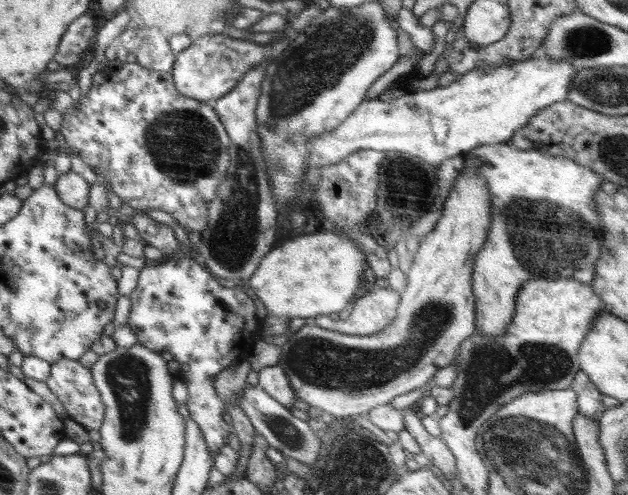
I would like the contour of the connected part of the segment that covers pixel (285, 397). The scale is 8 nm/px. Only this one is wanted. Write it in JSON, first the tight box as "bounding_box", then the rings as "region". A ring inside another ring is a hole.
{"bounding_box":[257,365,297,412],"region":[[[278,365],[267,366],[258,372],[259,381],[257,384],[273,397],[279,404],[287,408],[291,412],[295,412],[293,409],[293,403],[297,400],[287,375],[283,372],[283,368]]]}

